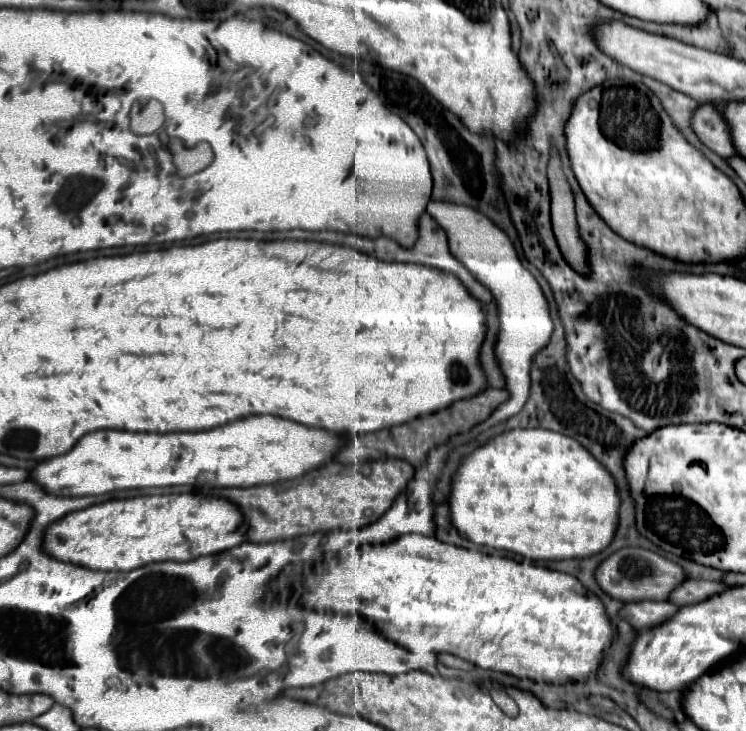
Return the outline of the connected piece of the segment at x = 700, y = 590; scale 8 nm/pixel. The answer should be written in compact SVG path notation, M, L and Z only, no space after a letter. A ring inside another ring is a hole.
M685 579L681 585L677 585L669 593L669 601L675 605L689 605L699 603L705 597L711 597L713 593L721 593L727 589L727 585L719 585L717 581L705 581L705 579Z

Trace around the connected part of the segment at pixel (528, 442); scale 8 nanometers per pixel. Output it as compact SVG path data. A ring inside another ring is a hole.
M511 429L505 431L497 437L491 437L485 445L477 447L473 453L465 455L465 459L461 461L461 465L457 467L453 479L451 479L451 493L449 493L449 519L451 525L457 529L457 533L469 541L473 541L475 545L487 545L493 549L503 549L503 551L513 551L517 555L529 557L533 561L541 561L541 559L575 559L575 557L589 557L593 553L603 551L617 529L617 509L619 509L619 497L617 497L617 487L613 477L603 469L603 465L599 465L591 453L587 453L575 439L549 431L549 429Z

